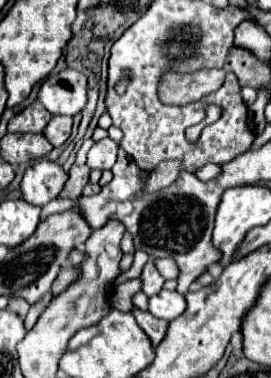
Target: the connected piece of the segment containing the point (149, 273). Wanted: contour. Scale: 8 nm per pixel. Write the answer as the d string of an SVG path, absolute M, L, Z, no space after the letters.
M149 261L141 273L141 281L143 281L143 293L147 297L153 297L155 293L159 293L163 289L165 279L159 275L159 271L153 267L153 263Z

